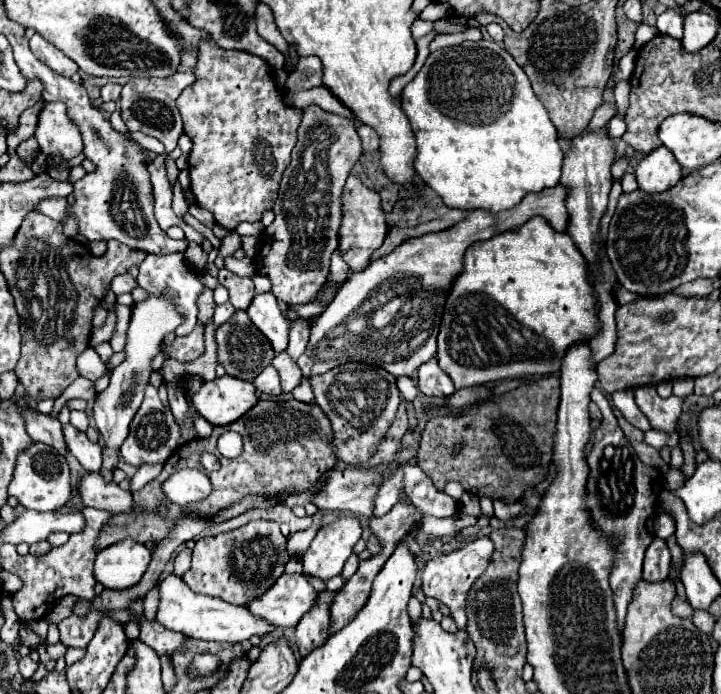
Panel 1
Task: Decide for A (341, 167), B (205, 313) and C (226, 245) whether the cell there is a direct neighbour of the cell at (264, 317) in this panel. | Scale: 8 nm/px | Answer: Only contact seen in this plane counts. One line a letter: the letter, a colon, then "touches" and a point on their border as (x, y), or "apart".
A: touches (276, 298)
B: apart
C: apart

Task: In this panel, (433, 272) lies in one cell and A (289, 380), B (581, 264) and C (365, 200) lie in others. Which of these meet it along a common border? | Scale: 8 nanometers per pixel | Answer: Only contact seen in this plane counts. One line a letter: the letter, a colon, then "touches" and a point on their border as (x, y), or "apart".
A: touches (299, 367)
B: touches (464, 259)
C: touches (361, 270)

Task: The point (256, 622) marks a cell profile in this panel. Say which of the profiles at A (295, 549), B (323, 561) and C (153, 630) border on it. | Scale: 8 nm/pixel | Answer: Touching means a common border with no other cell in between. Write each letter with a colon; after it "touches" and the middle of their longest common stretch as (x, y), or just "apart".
A: apart
B: apart
C: touches (170, 629)

